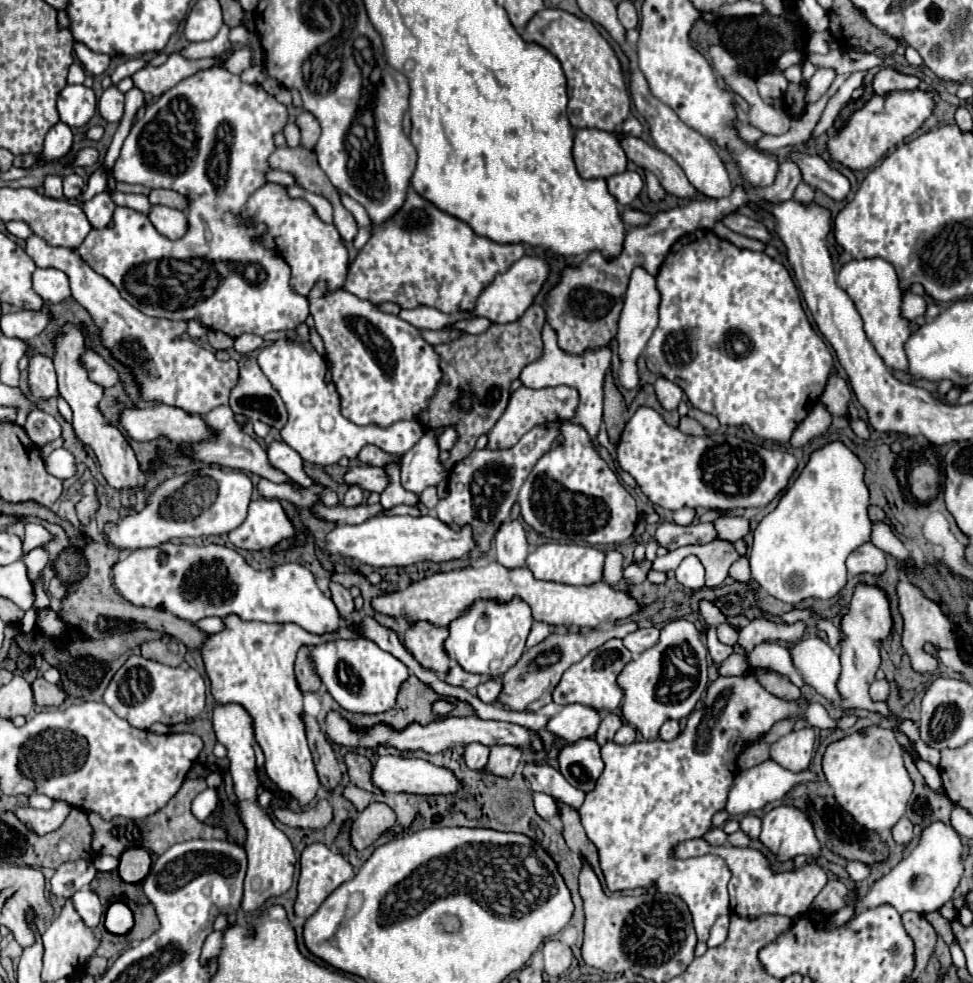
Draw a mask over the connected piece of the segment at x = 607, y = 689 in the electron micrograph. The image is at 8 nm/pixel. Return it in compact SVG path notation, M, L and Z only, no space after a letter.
M609 639L605 645L593 649L587 657L583 657L579 663L573 663L561 677L559 685L553 691L553 701L557 705L571 705L581 703L595 707L599 711L613 711L621 705L623 689L617 685L617 673L633 659L629 649L625 649L621 639Z

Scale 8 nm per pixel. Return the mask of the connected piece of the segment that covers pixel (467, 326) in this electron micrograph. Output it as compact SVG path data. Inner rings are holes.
M479 317L479 319L473 319L473 321L459 321L453 327L461 329L465 333L471 333L471 335L479 335L479 333L485 333L485 329L491 327L491 321L485 319L485 317Z

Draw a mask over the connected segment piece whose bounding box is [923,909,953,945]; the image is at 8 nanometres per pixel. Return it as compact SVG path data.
M937 909L937 911L933 911L933 913L925 913L923 915L935 929L937 929L937 933L943 937L943 941L949 945L951 941L953 941L953 931L951 931L951 923L941 915L941 911Z

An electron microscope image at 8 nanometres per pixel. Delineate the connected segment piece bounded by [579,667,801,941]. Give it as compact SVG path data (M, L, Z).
M761 667L755 669L755 671L747 671L743 675L735 675L735 677L725 677L725 675L719 675L709 687L707 687L707 697L703 701L701 707L697 707L689 719L687 719L687 725L685 729L681 731L681 735L669 743L657 739L657 741L635 741L633 745L617 745L615 741L609 741L601 747L601 759L605 763L605 769L601 773L601 777L597 779L597 785L593 791L587 793L585 797L585 803L581 805L579 809L579 815L581 815L581 823L583 823L583 829L587 833L587 837L591 839L591 843L597 847L597 853L599 853L599 863L601 863L601 871L605 875L605 881L607 881L607 887L611 891L625 891L625 889L635 889L635 887L643 887L643 889L649 889L651 885L657 887L659 893L671 893L671 895L677 895L681 897L691 915L693 915L693 925L695 925L695 931L697 931L697 939L699 941L707 941L709 937L709 929L711 925L715 923L715 919L719 915L725 915L725 913L731 913L729 909L729 893L727 893L727 883L729 883L729 867L725 865L725 859L723 857L691 857L691 859L677 859L673 857L673 849L677 849L677 845L681 845L681 841L687 841L687 839L695 839L695 837L703 837L707 831L713 829L713 815L717 811L721 811L725 807L725 801L727 801L727 795L729 795L729 789L733 787L733 781L737 777L737 759L739 755L743 753L745 747L749 747L751 743L755 743L759 737L763 737L777 721L783 721L783 719L789 719L789 717L795 717L799 713L799 707L801 703L799 701L785 701L773 693L769 693L761 683L759 683L759 677L757 677L757 671L763 671Z

